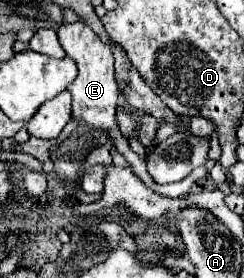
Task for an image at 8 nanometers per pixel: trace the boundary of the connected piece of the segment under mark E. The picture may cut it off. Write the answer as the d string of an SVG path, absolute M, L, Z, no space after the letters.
M75 22L75 24L65 24L59 28L59 42L65 50L65 54L77 64L77 78L69 84L69 92L73 96L73 118L87 126L87 128L95 128L105 132L109 138L113 138L115 142L115 150L119 154L123 154L127 158L127 162L133 166L135 174L139 174L142 182L158 194L171 198L183 198L189 193L192 185L199 179L208 174L208 170L204 166L194 169L187 178L180 182L159 185L153 182L150 174L147 172L146 163L141 160L141 156L137 156L131 148L129 142L125 140L125 136L121 136L121 132L117 130L117 122L115 122L115 106L119 100L119 84L115 80L115 66L113 66L113 52L109 48L109 44L101 42L101 38L83 22Z

